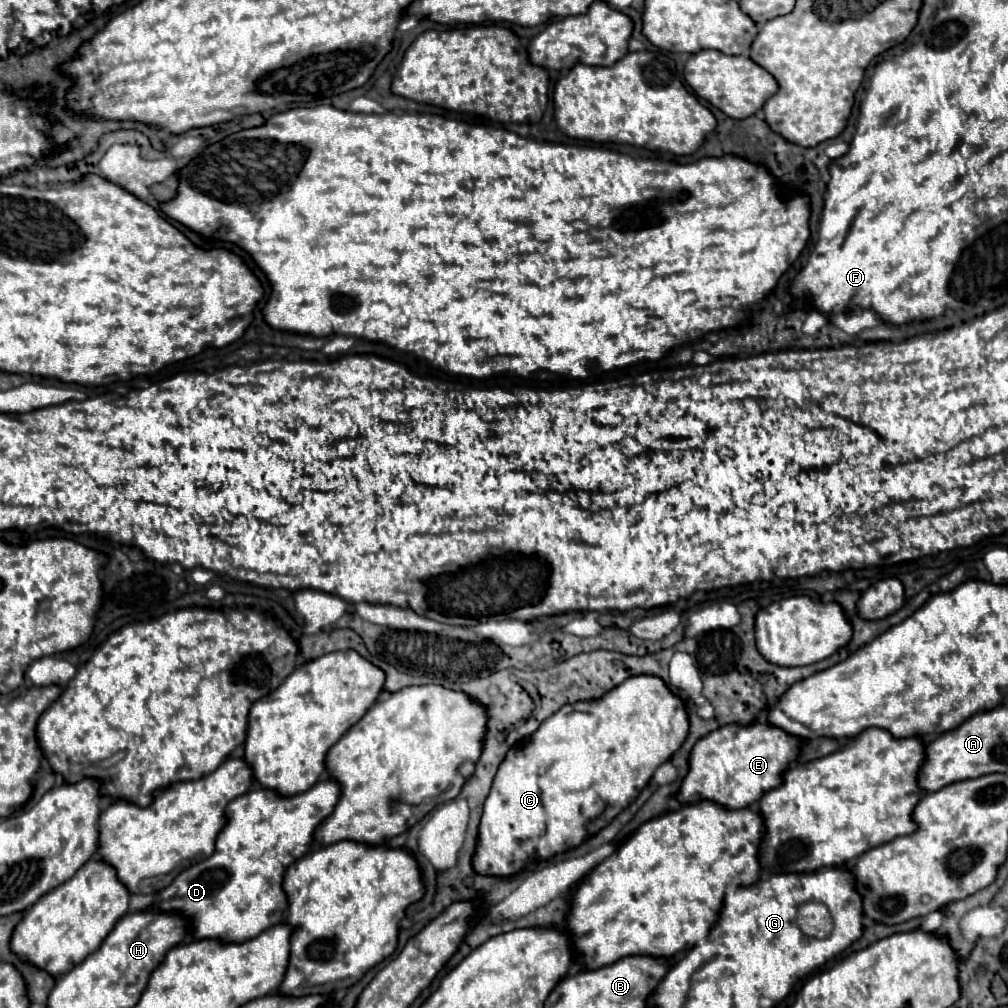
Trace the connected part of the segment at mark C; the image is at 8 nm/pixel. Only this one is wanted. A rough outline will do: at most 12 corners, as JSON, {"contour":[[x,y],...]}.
{"contour":[[663,678],[565,704],[511,748],[479,874],[581,844],[681,748]]}

